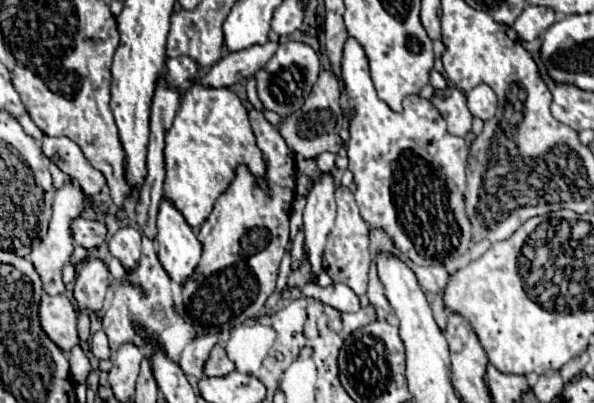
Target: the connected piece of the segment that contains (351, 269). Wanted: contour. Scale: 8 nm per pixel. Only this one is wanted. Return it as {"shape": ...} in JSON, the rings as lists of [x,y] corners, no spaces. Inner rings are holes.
{"shape":[[[339,186],[335,188],[335,200],[337,200],[337,218],[335,228],[329,234],[325,254],[323,254],[323,270],[331,276],[333,282],[347,284],[357,296],[367,292],[367,270],[371,264],[369,254],[369,226],[359,214],[359,206],[351,194],[349,188]]]}

